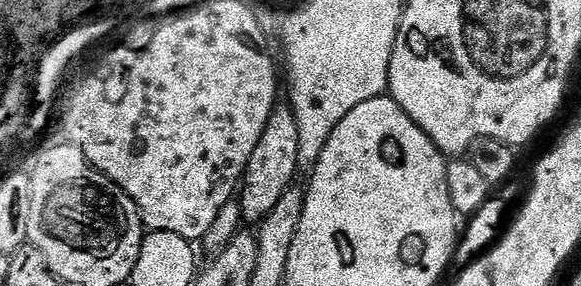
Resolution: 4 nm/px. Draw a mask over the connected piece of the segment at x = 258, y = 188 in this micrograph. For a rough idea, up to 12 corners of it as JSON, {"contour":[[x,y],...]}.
{"contour":[[273,106],[239,186],[241,215],[260,223],[299,173],[299,123]]}

